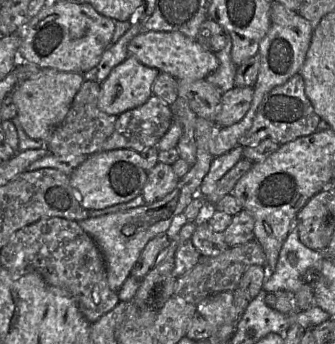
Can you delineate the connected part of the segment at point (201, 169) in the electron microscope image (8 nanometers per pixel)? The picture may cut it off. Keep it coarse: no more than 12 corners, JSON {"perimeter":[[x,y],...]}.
{"perimeter":[[197,116],[196,162],[164,198],[77,221],[118,292],[146,244],[172,232],[214,158],[214,122]]}

